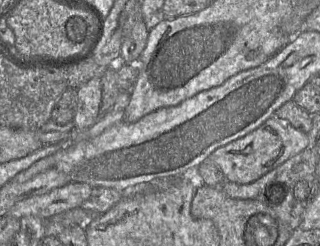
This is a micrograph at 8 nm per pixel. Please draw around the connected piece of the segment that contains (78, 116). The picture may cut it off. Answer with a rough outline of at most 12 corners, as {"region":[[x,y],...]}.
{"region":[[100,78],[77,89],[74,130],[86,130],[99,117]]}

